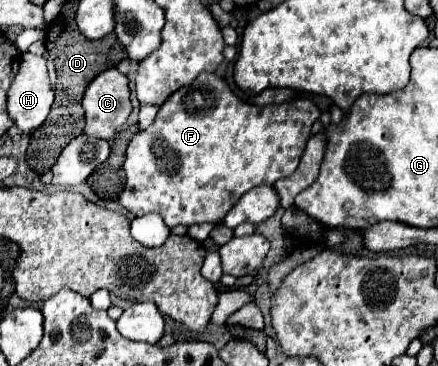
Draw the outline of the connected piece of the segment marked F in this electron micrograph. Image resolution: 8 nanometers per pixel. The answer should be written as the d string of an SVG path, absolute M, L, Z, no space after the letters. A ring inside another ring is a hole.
M200 73L196 81L176 89L176 93L160 105L158 115L148 129L138 131L130 139L124 161L126 185L118 201L136 217L152 211L160 213L168 227L222 221L244 193L262 183L274 185L274 181L294 173L318 117L318 107L306 97L282 105L258 107L244 103L234 95L228 83L214 73Z

